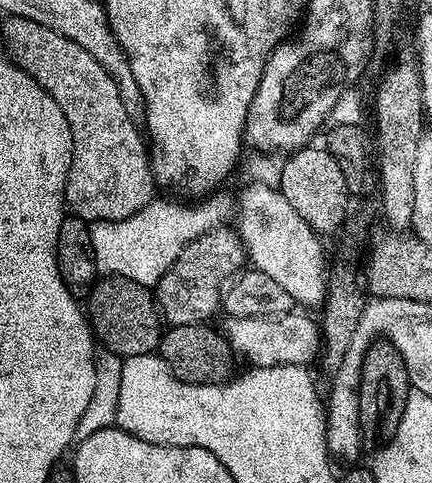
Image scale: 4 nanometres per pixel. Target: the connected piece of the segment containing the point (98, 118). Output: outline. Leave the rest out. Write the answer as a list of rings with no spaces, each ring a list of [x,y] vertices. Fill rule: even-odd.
[[[26,18],[23,33],[25,58],[21,69],[53,97],[63,108],[67,124],[71,124],[73,159],[65,185],[68,209],[90,224],[131,217],[154,200],[155,179],[150,147],[138,123],[127,116],[115,80],[75,40],[67,40],[67,36]]]

